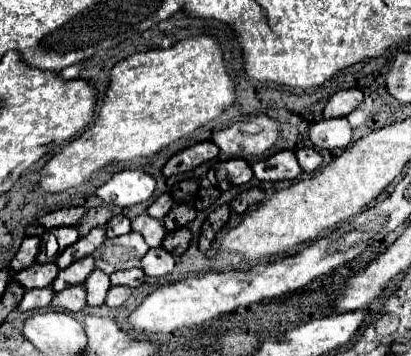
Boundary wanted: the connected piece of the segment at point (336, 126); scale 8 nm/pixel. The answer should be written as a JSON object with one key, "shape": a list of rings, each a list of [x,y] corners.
{"shape":[[[345,117],[325,119],[311,127],[309,137],[317,149],[345,149],[353,141],[353,129]]]}

